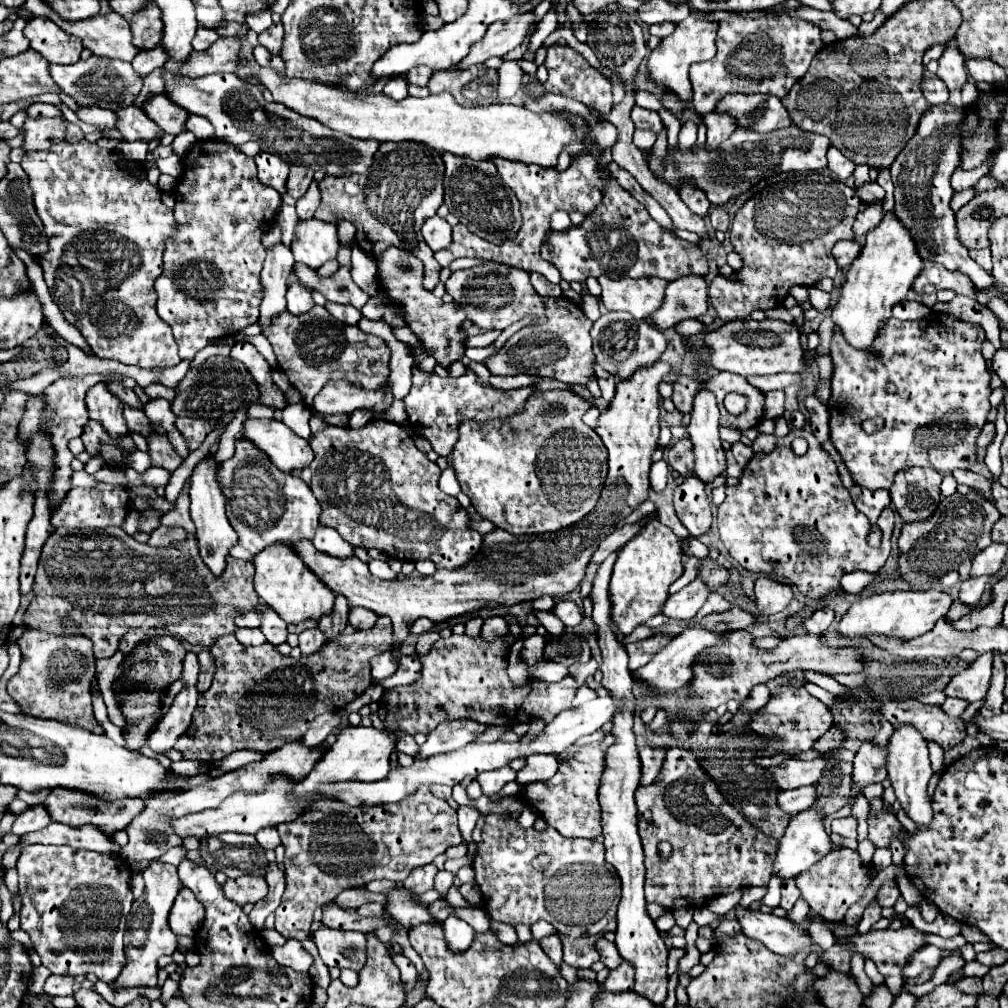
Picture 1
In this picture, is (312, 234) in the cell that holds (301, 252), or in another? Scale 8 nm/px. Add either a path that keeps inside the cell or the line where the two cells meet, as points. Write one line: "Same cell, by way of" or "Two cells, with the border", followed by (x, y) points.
Same cell, by way of (303, 243)

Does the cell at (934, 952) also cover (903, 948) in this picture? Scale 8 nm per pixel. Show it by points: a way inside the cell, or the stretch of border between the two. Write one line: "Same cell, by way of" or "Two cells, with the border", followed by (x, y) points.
Two cells, with the border (904, 980), (903, 968), (907, 966), (908, 961), (912, 956), (912, 953), (919, 951), (921, 948), (923, 948), (925, 944), (927, 944)

